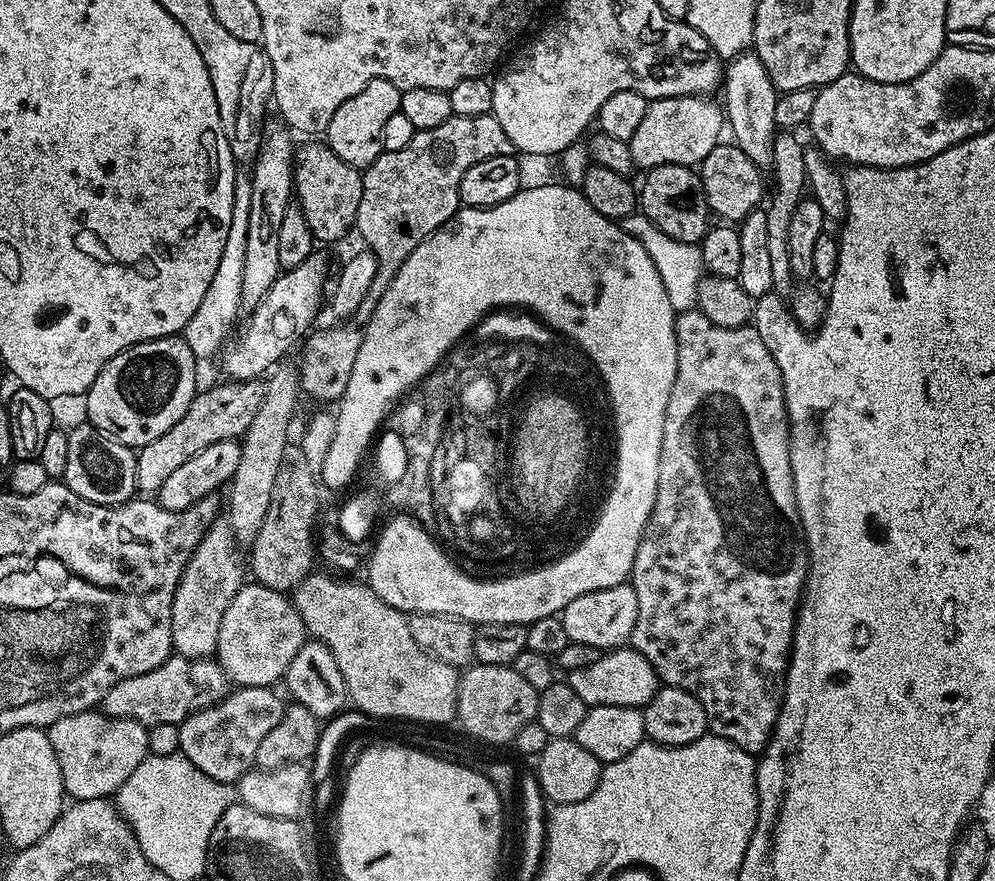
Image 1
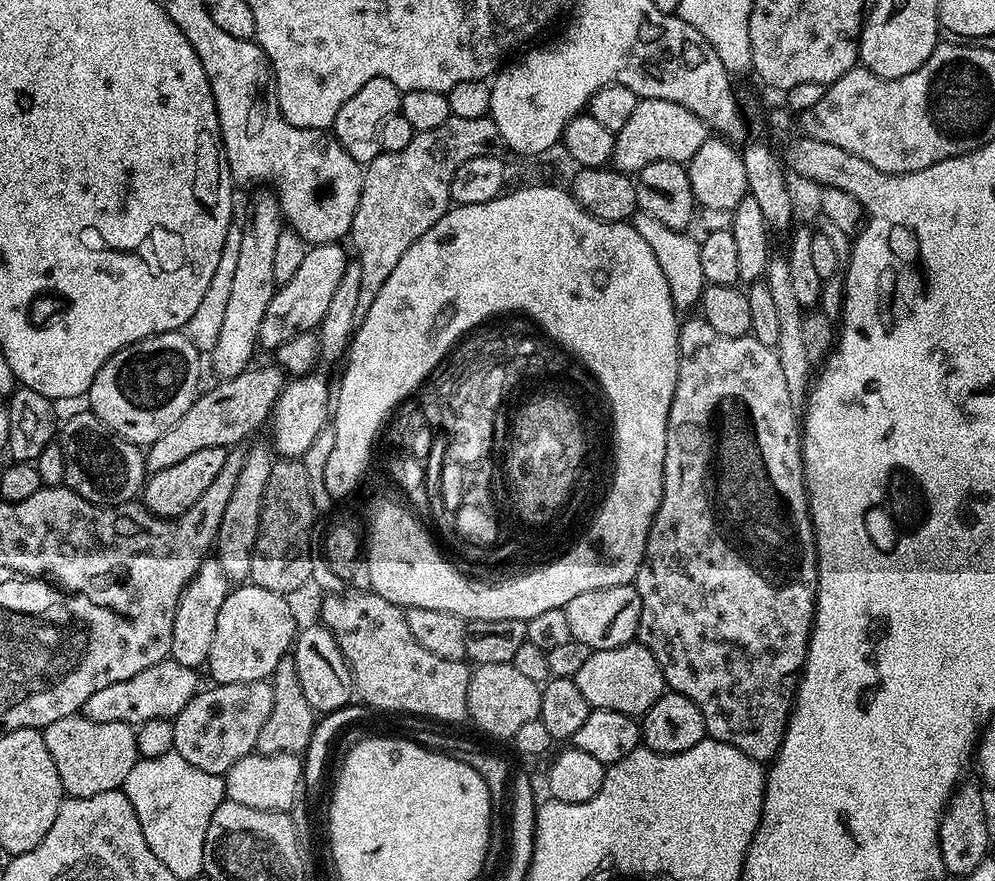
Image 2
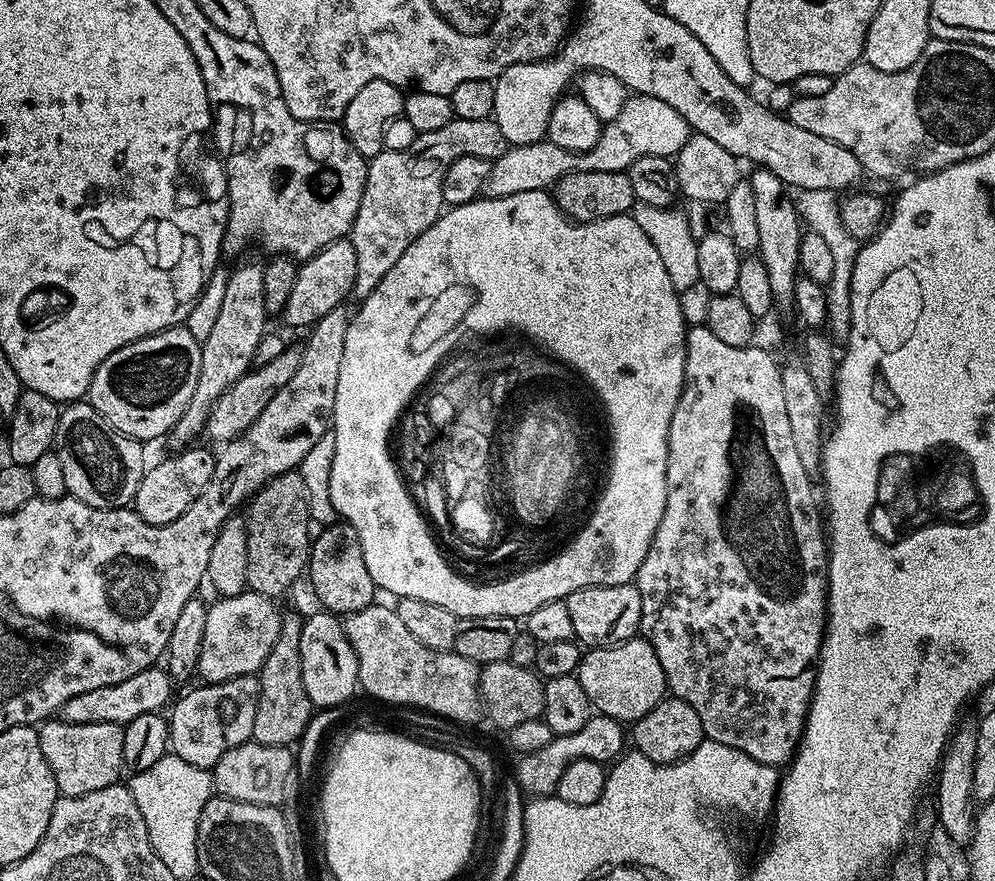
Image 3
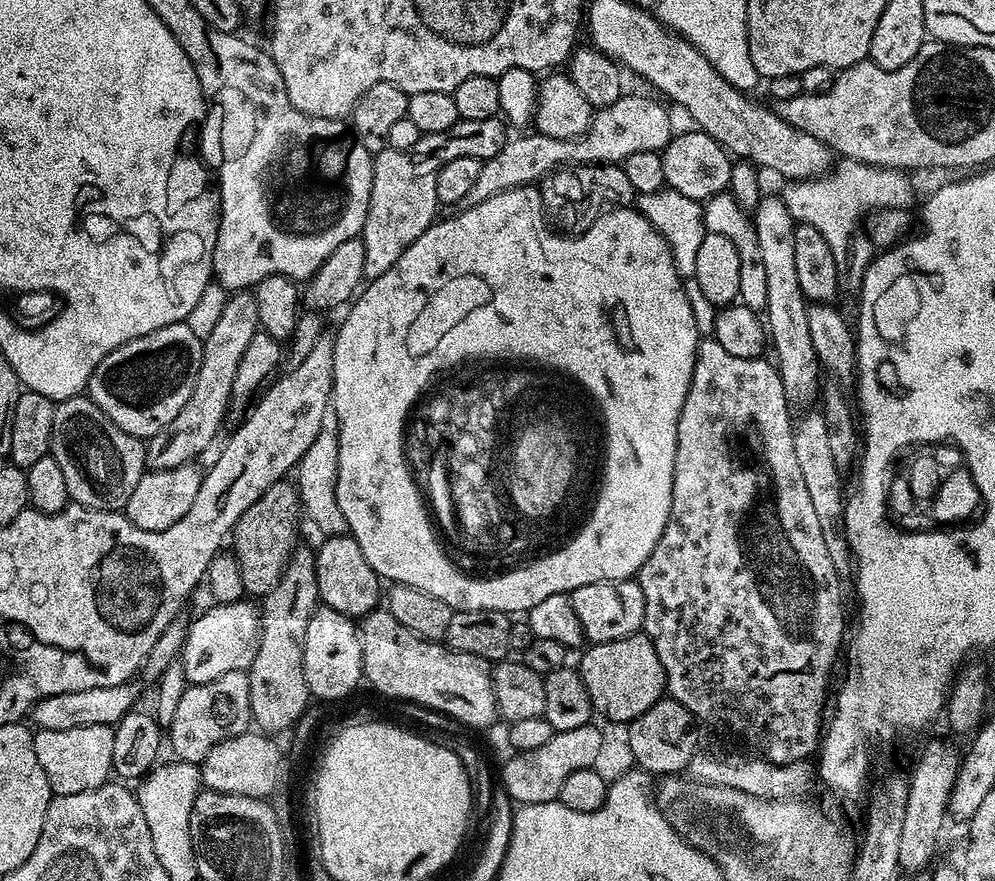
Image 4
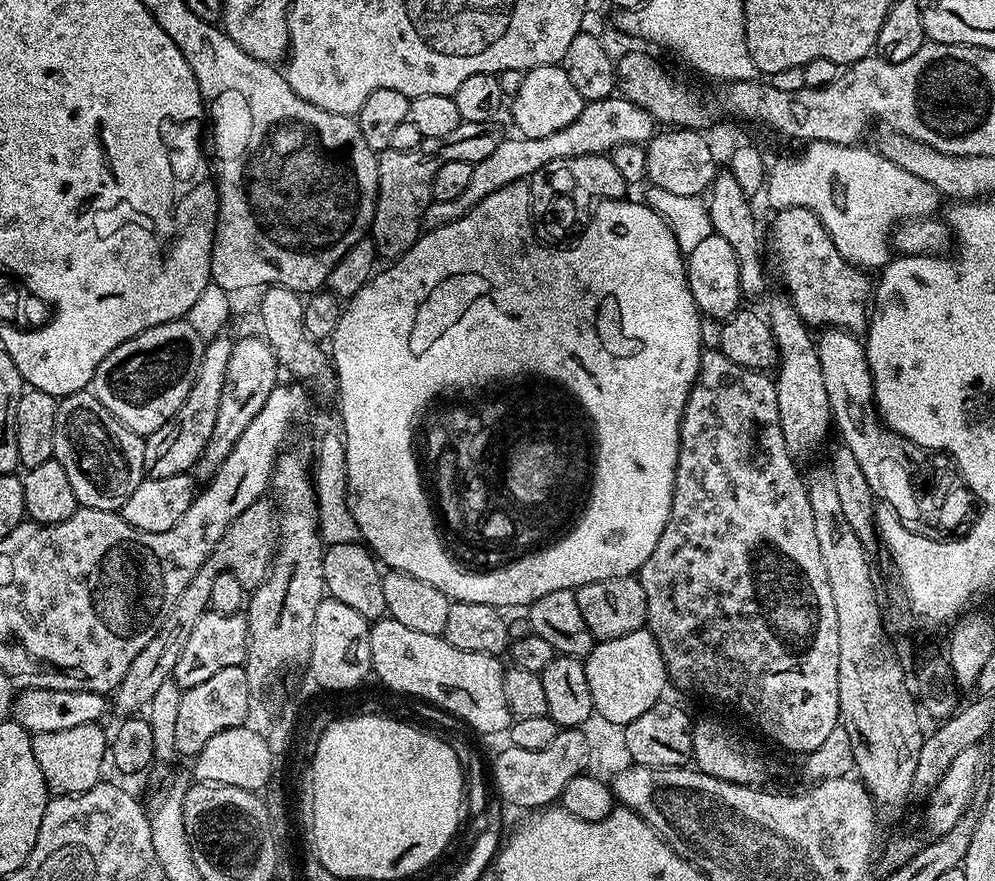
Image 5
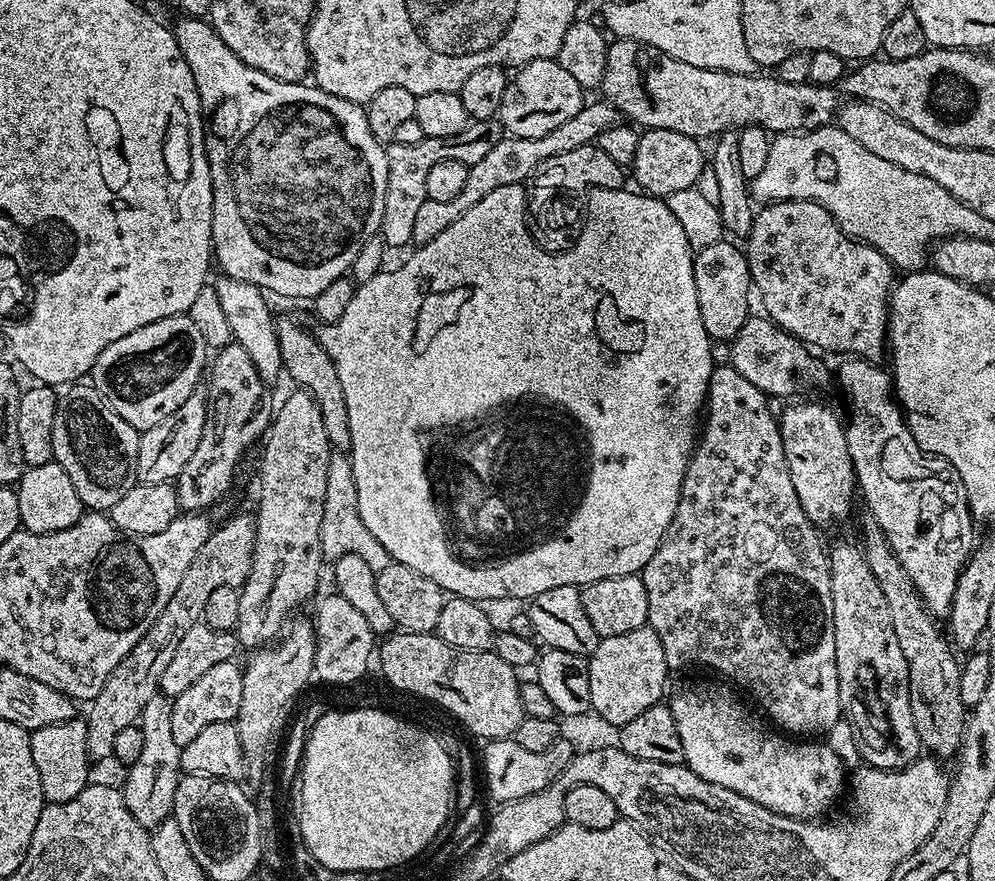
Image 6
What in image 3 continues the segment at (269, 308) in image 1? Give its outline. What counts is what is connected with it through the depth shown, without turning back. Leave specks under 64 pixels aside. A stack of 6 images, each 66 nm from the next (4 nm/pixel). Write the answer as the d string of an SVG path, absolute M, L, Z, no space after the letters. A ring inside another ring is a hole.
M351 239L330 242L330 246L297 267L294 290L290 290L290 298L284 303L282 319L292 328L311 329L313 324L320 321L322 314L330 314L330 310L341 307L344 299L353 295L357 274L358 254L354 254Z

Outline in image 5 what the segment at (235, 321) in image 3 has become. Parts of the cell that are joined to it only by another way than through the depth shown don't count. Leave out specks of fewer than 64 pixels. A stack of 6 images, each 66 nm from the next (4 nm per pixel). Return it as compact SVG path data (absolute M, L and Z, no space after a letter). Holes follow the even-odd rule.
M221 334L207 341L202 354L202 366L186 402L178 406L174 418L147 436L144 442L144 470L147 478L170 478L174 474L188 474L196 467L200 455L206 450L214 434L214 422L218 422L218 402L222 402L222 382L226 380L226 365L234 340L228 334Z

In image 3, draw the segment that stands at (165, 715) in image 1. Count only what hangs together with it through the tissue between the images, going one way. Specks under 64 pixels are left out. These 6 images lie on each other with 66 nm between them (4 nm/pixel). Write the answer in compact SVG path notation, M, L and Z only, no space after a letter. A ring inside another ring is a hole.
M153 666L122 682L114 682L110 686L98 686L98 690L86 690L86 694L78 694L70 698L70 702L61 706L58 716L59 719L71 724L110 722L123 726L138 718L138 714L160 712L163 704L167 705L173 699L172 689L174 689L172 677L163 667Z

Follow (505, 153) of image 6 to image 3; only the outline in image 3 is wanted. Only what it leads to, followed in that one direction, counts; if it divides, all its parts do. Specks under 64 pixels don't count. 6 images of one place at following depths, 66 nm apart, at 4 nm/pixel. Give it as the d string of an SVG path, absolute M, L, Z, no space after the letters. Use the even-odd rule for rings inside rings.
M629 95L626 106L618 118L607 121L601 127L597 145L585 152L562 150L548 139L536 144L509 146L506 154L492 160L492 169L486 180L483 195L489 200L506 198L510 194L526 194L526 190L543 192L555 186L571 172L627 172L638 158L647 156L675 157L686 146L690 135L689 117L674 110L670 102L662 102L660 96Z

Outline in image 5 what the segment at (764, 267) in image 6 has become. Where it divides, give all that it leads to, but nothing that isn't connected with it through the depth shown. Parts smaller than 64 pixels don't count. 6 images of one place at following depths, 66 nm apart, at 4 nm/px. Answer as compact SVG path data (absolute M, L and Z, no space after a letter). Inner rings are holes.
M782 208L775 215L772 248L776 251L776 264L784 279L783 291L796 313L816 330L842 328L845 332L863 333L870 319L868 296L870 300L874 292L870 280L868 284L869 273L838 252L826 226L810 210Z

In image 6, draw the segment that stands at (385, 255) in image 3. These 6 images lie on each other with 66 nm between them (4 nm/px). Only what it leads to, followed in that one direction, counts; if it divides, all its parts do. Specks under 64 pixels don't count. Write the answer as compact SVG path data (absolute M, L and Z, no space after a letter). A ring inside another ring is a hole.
M499 119L474 120L462 131L450 138L420 138L417 144L400 144L393 142L387 145L388 154L388 181L386 182L386 202L382 210L382 222L379 235L384 237L384 243L389 249L400 248L412 244L410 225L414 222L414 210L422 206L422 202L428 199L426 194L426 173L434 162L453 160L463 164L472 165L478 162L498 142L503 140L506 133Z

